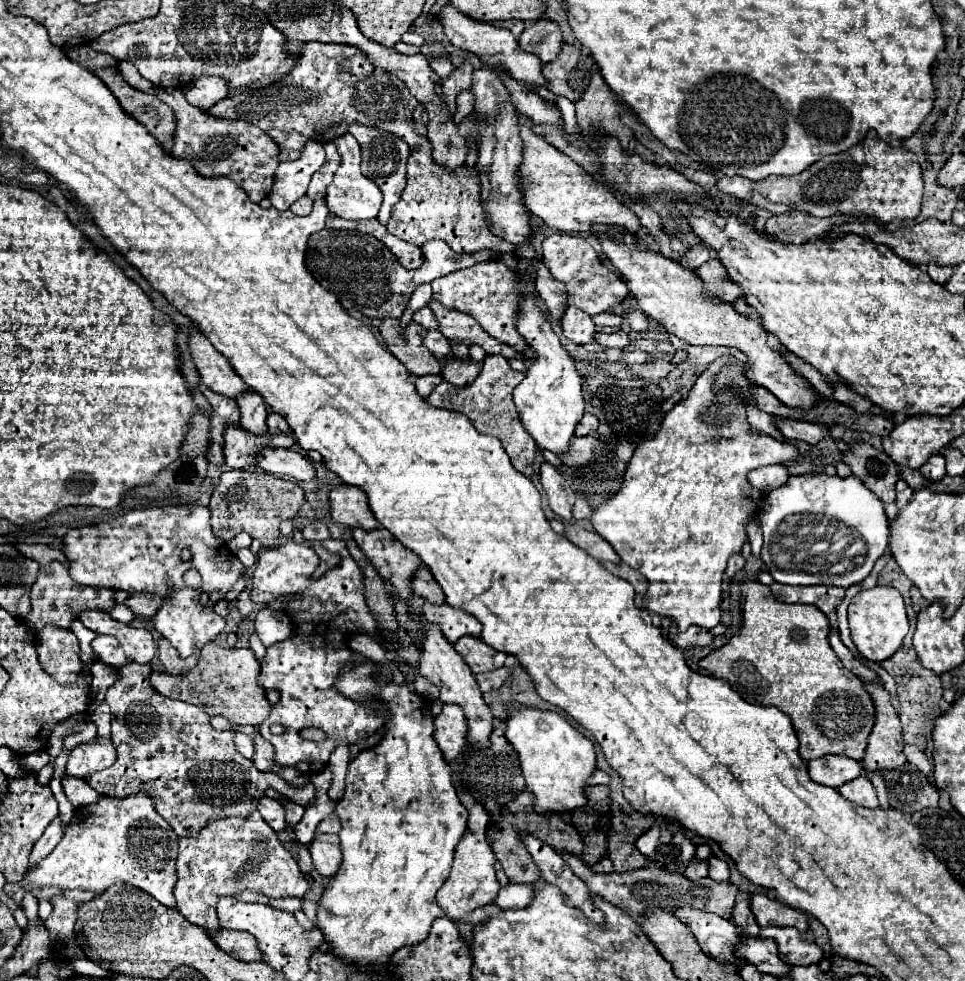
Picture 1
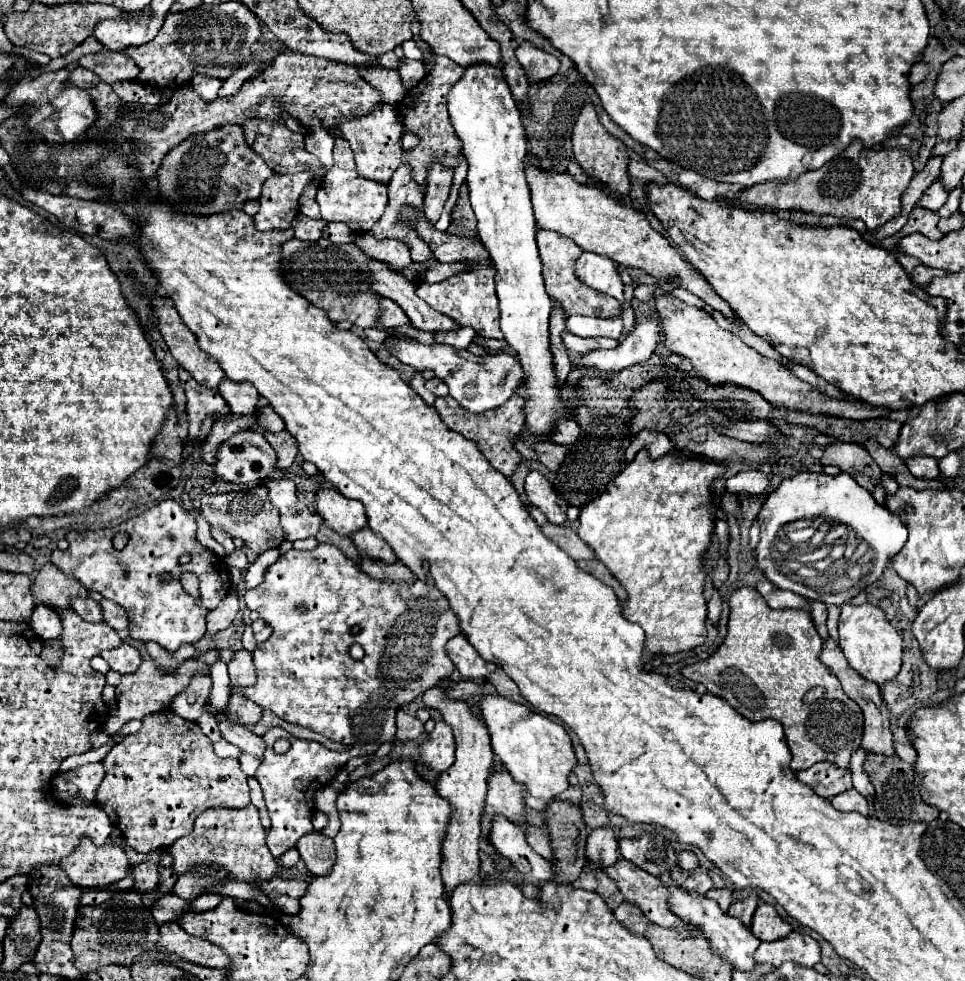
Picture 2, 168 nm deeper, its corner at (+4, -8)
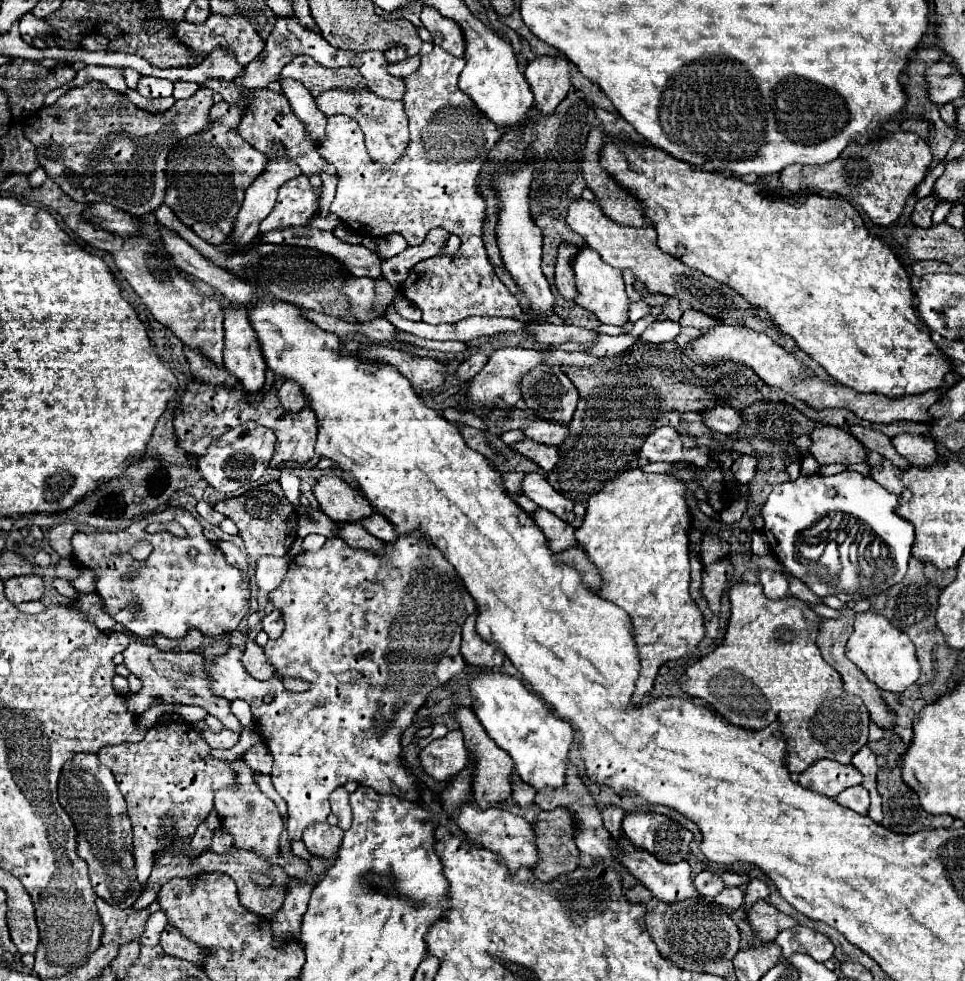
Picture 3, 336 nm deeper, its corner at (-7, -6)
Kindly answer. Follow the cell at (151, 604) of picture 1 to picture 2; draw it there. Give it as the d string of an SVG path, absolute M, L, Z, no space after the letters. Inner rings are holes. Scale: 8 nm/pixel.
M104 599L100 601L100 607L104 611L104 621L114 627L116 631L124 631L128 629L128 615L124 615L124 609L116 603L112 603L110 599Z

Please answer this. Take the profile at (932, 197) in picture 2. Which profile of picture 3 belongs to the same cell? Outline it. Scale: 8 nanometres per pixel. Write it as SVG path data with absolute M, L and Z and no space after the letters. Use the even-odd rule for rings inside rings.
M931 195L925 197L925 199L919 199L913 213L911 213L911 223L915 227L931 227L933 225L931 223L931 213L933 213L935 207L937 207L937 201Z

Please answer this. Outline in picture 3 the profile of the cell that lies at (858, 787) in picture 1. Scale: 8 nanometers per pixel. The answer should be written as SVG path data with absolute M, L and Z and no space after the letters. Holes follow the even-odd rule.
M861 785L841 791L837 795L837 801L843 807L847 807L847 809L859 813L859 815L867 815L867 811L869 811L869 791L865 787L861 787Z

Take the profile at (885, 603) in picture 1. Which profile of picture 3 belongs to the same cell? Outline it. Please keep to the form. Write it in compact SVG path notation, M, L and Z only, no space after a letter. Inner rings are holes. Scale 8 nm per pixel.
M871 611L855 613L855 631L847 641L847 657L881 691L903 693L919 679L919 661L915 657L915 647L911 639L899 629L895 629L885 617Z

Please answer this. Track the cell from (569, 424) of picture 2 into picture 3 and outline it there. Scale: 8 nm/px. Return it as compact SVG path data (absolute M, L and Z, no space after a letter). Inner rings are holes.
M541 419L523 425L521 431L525 433L527 439L543 445L561 445L569 435L569 429L565 425L555 425L551 421L541 421Z

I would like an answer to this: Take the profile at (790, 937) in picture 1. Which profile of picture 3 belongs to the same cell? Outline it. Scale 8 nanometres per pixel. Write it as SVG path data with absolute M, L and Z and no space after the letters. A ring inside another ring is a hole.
M801 925L781 931L775 943L781 945L783 957L789 957L793 953L811 955L815 961L827 961L833 957L833 943L829 941L829 937Z

